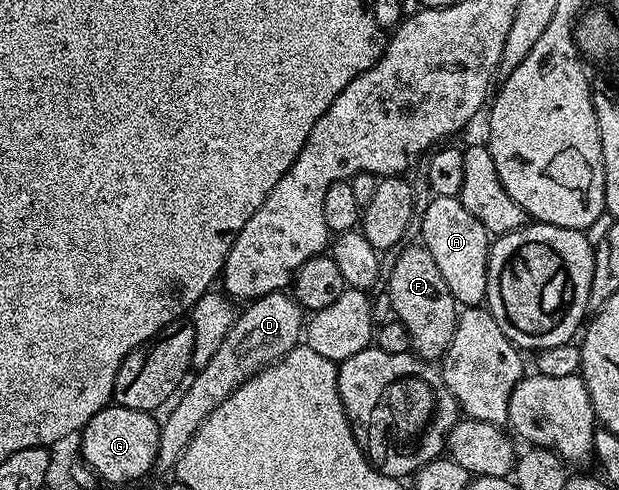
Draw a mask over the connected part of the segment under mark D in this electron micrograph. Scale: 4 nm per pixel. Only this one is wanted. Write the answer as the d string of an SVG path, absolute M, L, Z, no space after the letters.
M284 290L272 291L270 295L252 300L246 307L249 308L236 316L223 345L219 346L211 361L188 380L179 398L168 408L169 416L160 420L161 444L155 464L158 472L172 472L176 468L177 462L183 457L187 445L195 437L205 418L227 396L235 393L239 385L243 385L252 375L257 375L266 367L279 362L293 347L302 342L303 308L292 294Z

